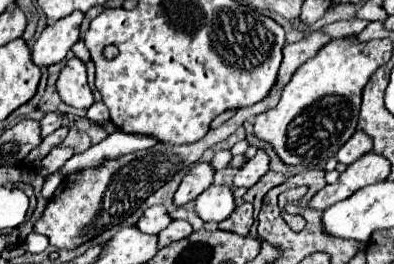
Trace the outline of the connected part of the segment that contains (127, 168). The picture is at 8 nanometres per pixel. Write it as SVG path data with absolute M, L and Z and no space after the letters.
M310 32L306 34L300 42L294 44L286 44L284 46L284 58L282 58L282 66L278 72L278 84L274 86L274 92L270 92L270 96L266 96L266 100L250 106L250 108L240 108L228 122L224 122L220 128L208 130L208 134L198 140L198 144L182 144L182 148L170 148L166 144L156 144L148 150L140 150L134 154L126 154L118 160L106 162L102 164L102 168L92 168L86 172L78 172L74 176L64 178L64 182L60 184L58 192L54 194L54 200L50 200L48 208L44 210L42 218L34 224L34 230L48 236L50 244L56 248L76 248L88 240L92 240L94 236L102 234L108 228L114 228L116 224L120 224L122 220L126 220L134 210L138 210L142 206L142 202L154 194L158 188L162 188L168 180L172 180L174 174L180 172L180 168L188 168L194 162L200 160L200 156L212 148L214 144L226 140L240 124L244 124L246 120L274 108L280 100L280 92L282 88L290 82L292 74L298 70L298 66L302 66L308 58L312 58L324 44L328 44L332 38L326 36L324 32Z

